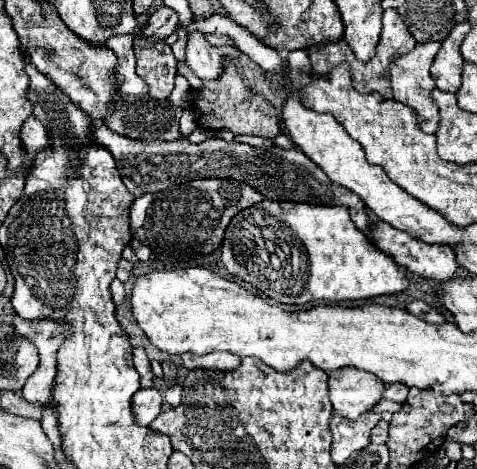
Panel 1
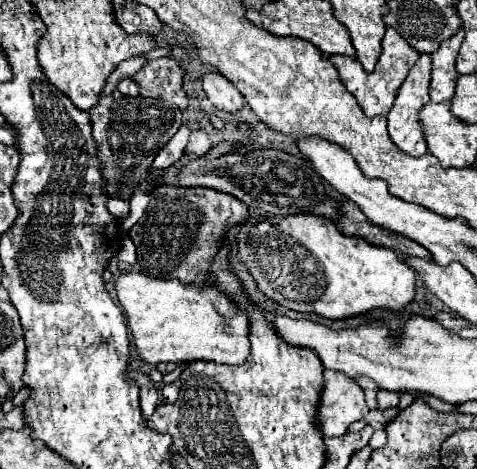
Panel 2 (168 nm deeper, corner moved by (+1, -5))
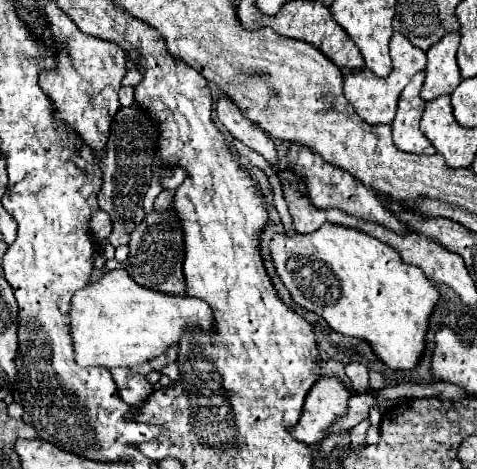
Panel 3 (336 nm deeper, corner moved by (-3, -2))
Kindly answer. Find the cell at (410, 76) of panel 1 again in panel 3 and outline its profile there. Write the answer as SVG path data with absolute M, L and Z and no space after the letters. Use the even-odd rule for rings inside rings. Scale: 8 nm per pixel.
M417 72L411 78L411 82L405 86L405 90L399 96L399 108L391 128L393 128L393 142L399 150L431 156L435 154L435 148L419 130L419 120L425 108L425 100L421 100L419 96L423 88L423 80L425 80L425 72Z

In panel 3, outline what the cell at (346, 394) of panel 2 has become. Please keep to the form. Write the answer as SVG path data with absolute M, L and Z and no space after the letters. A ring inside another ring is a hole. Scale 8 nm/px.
M321 376L305 398L303 414L291 434L307 444L319 444L329 428L347 414L351 390L337 376Z

